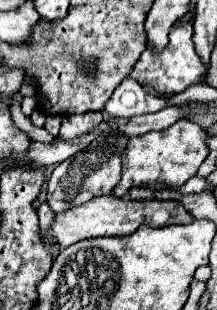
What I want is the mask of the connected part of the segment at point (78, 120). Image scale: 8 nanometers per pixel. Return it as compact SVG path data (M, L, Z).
M83 113L83 115L71 115L71 117L63 117L61 123L61 133L57 135L59 141L73 141L77 137L85 137L89 135L101 121L103 121L103 113Z

